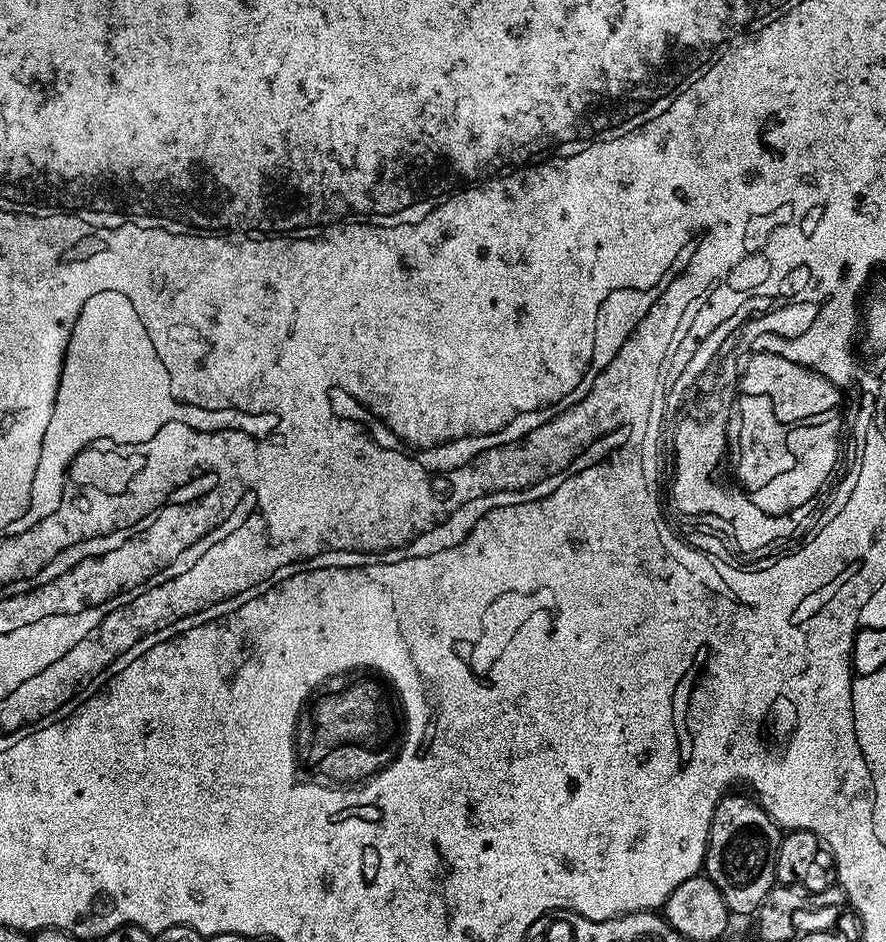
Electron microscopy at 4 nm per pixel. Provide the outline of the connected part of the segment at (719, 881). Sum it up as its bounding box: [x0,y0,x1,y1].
[703,795,782,917]

